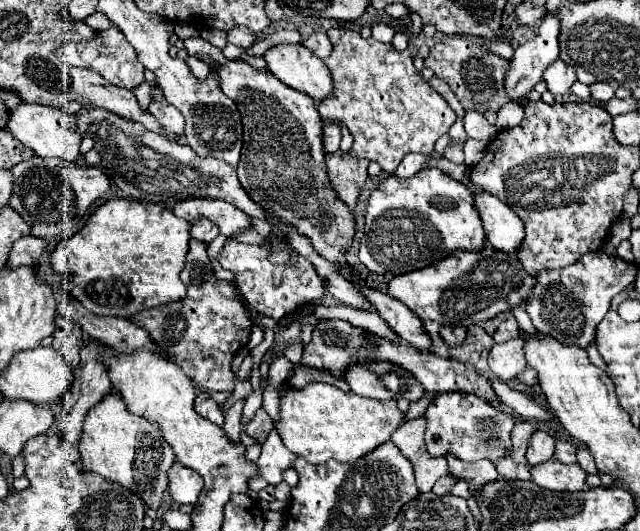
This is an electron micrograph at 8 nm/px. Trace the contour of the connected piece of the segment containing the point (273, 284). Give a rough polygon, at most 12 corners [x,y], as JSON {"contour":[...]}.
{"contour":[[227,239],[221,267],[251,309],[273,319],[323,297],[325,283],[293,251]]}

